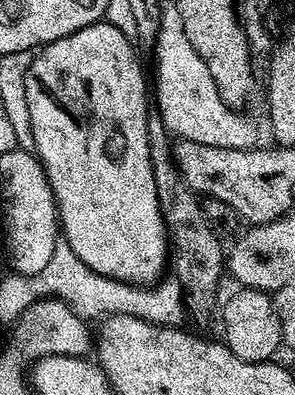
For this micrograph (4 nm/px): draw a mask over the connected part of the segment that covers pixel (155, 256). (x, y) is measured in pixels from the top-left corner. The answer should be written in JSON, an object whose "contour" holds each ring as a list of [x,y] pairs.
{"contour":[[[101,20],[94,24],[90,24],[86,28],[82,28],[78,32],[74,32],[70,36],[49,42],[47,46],[43,47],[43,49],[33,57],[32,63],[30,64],[30,72],[26,76],[26,100],[30,104],[30,128],[33,129],[34,144],[36,145],[34,153],[36,157],[40,159],[40,163],[44,166],[44,175],[48,177],[48,183],[52,189],[52,196],[56,199],[56,213],[60,216],[63,241],[70,244],[74,256],[78,256],[78,260],[82,260],[82,264],[86,264],[91,270],[98,272],[103,278],[113,278],[116,281],[131,283],[133,286],[147,287],[149,284],[155,283],[157,279],[165,273],[164,257],[166,257],[167,254],[169,257],[170,254],[170,238],[166,233],[164,211],[160,209],[158,192],[155,190],[154,168],[151,167],[150,144],[147,143],[147,118],[150,111],[150,105],[148,105],[148,100],[150,104],[150,86],[149,83],[148,86],[144,83],[144,70],[140,67],[139,60],[136,59],[136,50],[132,47],[131,41],[133,42],[133,39],[129,37],[129,35],[123,34],[118,28],[111,26],[105,20]]]}

